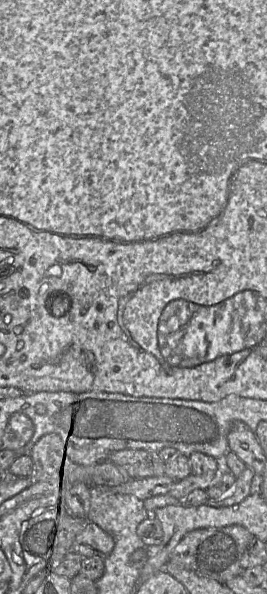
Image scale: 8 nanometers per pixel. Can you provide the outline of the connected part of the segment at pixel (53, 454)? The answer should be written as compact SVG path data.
M45 435L45 436L41 437L36 443L29 442L29 443L23 448L21 454L27 455L27 456L31 459L31 462L32 462L32 469L31 469L30 475L29 475L28 477L22 477L22 478L28 478L28 479L30 480L31 484L38 483L38 482L46 482L46 481L51 481L51 480L57 480L57 479L59 479L60 474L61 474L61 456L59 455L58 452L55 451L54 435Z

